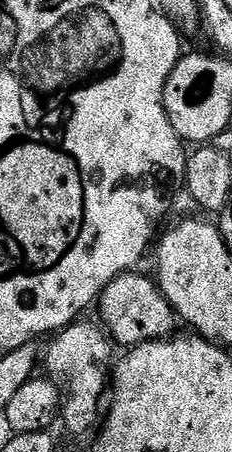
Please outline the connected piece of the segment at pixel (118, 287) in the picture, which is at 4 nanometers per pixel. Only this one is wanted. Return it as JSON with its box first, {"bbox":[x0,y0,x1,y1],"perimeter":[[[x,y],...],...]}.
{"bbox":[97,272,177,348],"perimeter":[[[140,272],[122,274],[103,289],[97,303],[97,311],[103,319],[102,325],[110,337],[123,345],[123,348],[140,346],[146,342],[158,342],[160,338],[169,338],[176,333],[177,315],[161,293],[158,285],[151,282]]]}

